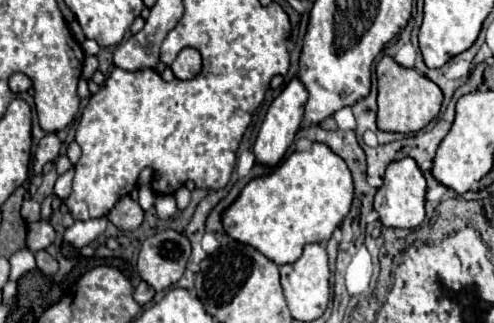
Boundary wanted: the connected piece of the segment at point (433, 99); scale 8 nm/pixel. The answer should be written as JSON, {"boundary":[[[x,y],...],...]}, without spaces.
{"boundary":[[[383,55],[375,67],[377,75],[377,129],[389,133],[415,133],[429,125],[431,119],[439,113],[443,95],[441,89],[429,81],[425,75],[417,73],[415,69],[401,67],[391,57]]]}

